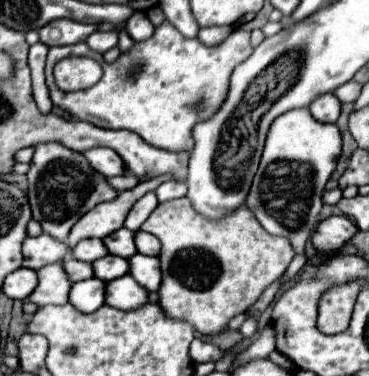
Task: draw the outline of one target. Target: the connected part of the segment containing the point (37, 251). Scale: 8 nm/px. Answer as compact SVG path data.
M40 234L38 238L28 236L24 240L22 254L24 254L24 262L22 262L24 268L40 270L42 266L62 260L68 254L68 246L64 242L52 240L52 236L48 234Z

